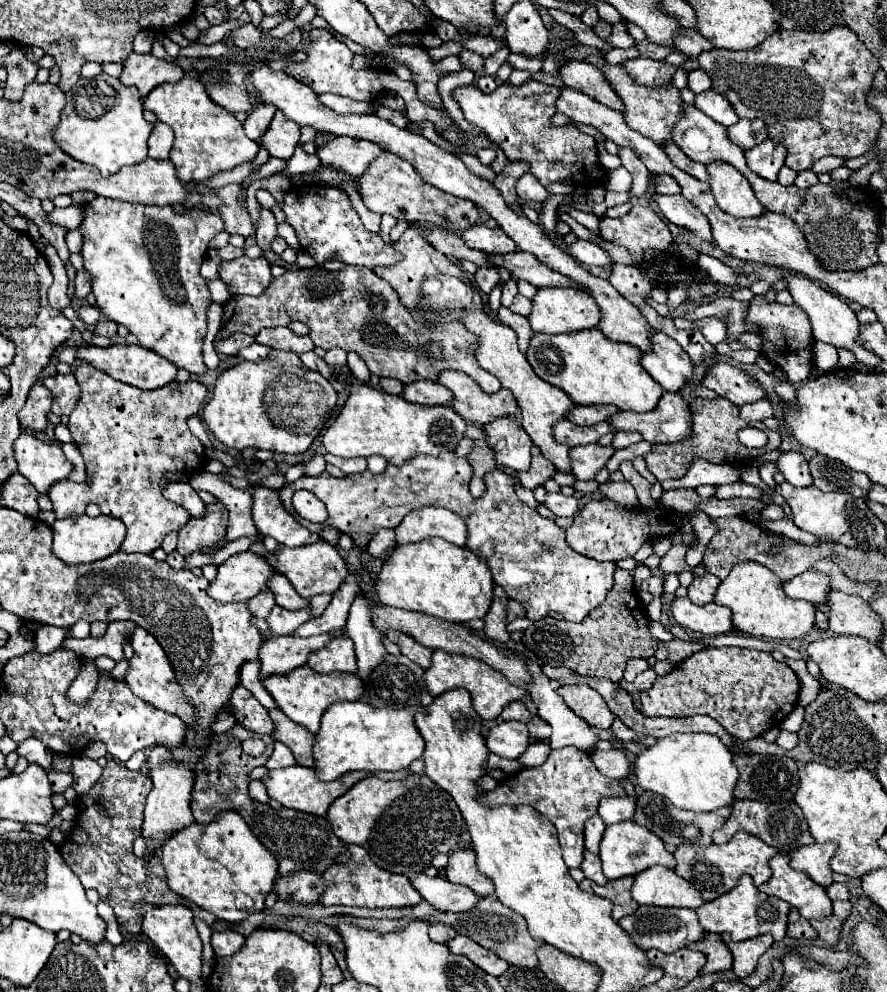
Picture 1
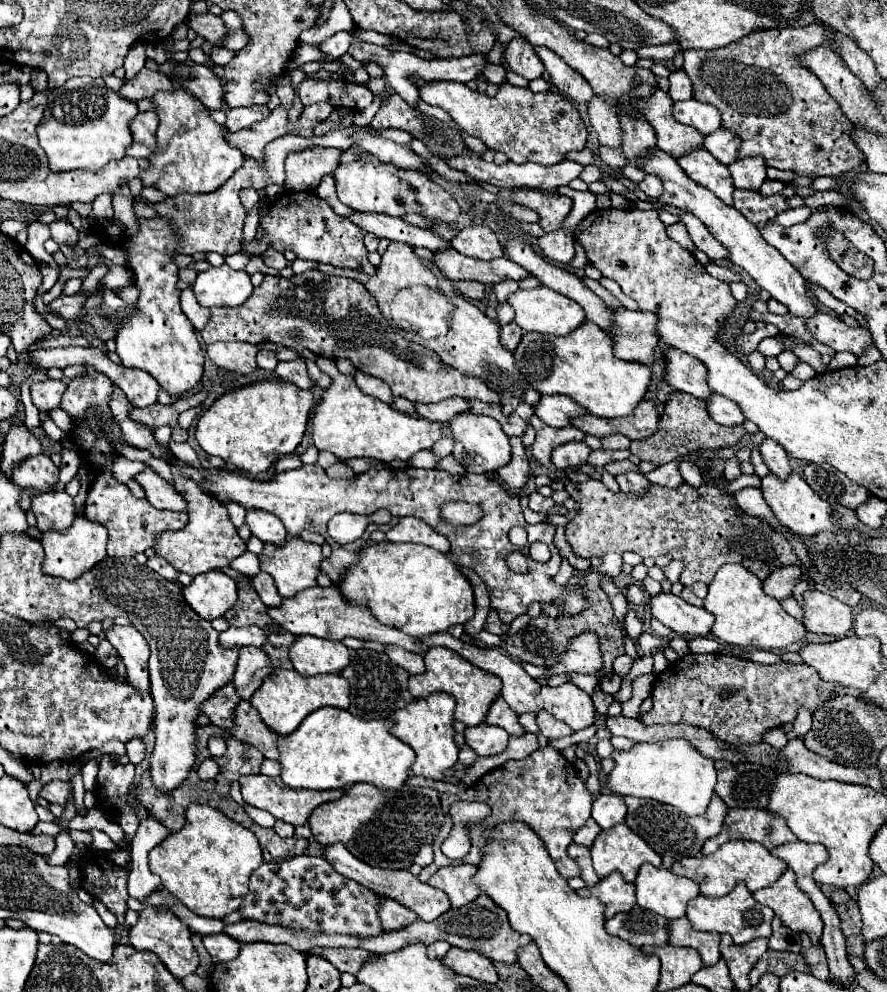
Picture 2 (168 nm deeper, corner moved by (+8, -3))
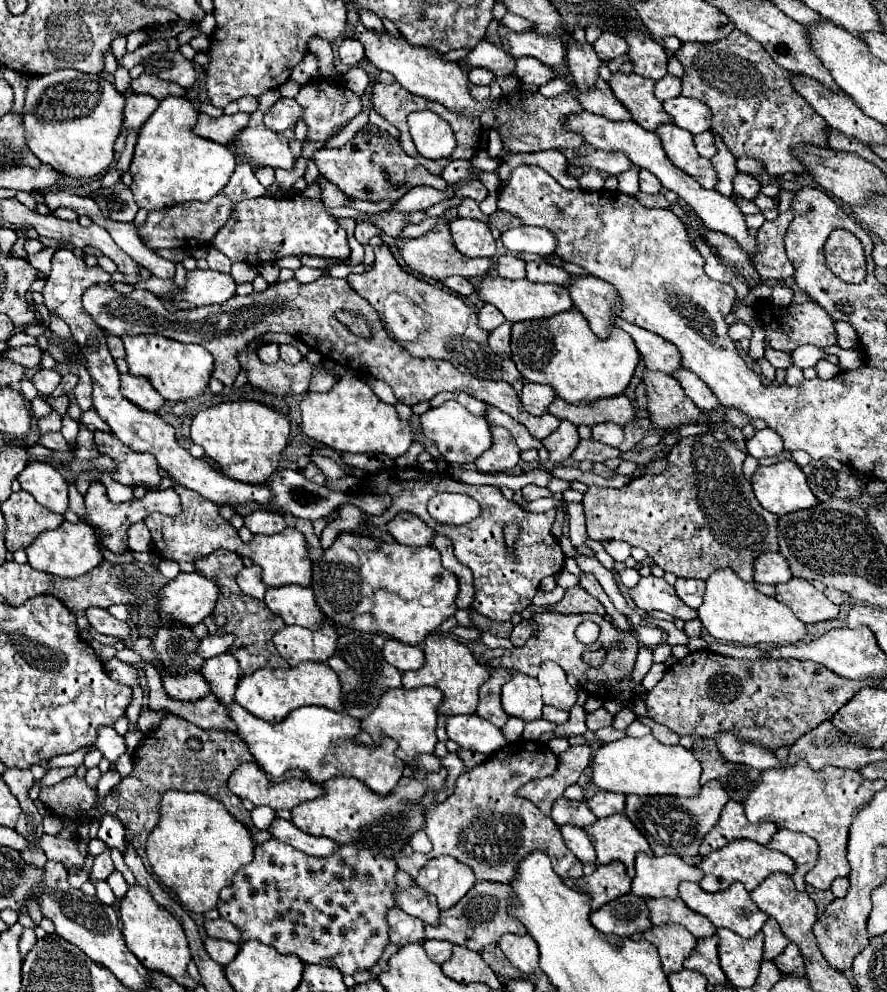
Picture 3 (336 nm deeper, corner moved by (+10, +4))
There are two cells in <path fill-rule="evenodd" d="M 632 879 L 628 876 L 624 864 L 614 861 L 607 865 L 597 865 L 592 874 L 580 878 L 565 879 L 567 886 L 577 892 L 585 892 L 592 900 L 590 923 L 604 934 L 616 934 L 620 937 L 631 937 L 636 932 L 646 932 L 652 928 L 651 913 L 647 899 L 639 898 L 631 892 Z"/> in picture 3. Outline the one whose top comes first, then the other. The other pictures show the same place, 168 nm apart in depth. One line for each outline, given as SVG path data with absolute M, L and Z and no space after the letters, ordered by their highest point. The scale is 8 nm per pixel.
M614 861L607 865L597 865L592 874L580 878L565 879L567 886L577 892L585 892L592 900L592 910L599 910L608 902L631 891L632 879L624 864Z
M628 892L590 914L590 923L604 934L631 937L652 928L647 899Z

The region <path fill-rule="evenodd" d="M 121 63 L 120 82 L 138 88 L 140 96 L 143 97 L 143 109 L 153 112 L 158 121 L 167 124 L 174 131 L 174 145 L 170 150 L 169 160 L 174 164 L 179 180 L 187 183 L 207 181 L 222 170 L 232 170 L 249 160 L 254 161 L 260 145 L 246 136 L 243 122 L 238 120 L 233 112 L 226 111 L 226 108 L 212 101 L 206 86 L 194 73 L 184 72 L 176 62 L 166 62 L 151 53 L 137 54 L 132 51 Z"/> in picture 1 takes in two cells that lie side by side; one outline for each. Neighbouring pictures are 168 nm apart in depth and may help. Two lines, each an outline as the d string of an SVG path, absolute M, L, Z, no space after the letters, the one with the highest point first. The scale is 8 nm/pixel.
M132 51L121 63L120 82L138 88L141 97L146 97L159 84L178 82L185 74L176 62L166 62L151 53Z
M185 72L175 83L159 84L146 97L143 109L153 112L158 121L174 131L175 139L169 160L175 166L179 180L203 182L222 170L232 170L240 164L254 161L260 145L246 136L243 122L233 112L215 104L194 73Z

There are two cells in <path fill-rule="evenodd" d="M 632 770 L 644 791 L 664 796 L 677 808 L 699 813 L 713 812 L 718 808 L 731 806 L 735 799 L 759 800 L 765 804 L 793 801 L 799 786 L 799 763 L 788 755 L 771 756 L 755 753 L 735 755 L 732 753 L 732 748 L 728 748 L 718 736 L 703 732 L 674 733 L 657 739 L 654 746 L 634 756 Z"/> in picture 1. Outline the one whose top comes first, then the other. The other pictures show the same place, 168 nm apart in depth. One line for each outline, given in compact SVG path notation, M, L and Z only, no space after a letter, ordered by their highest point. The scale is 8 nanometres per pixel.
M703 732L674 733L668 737L657 739L654 746L650 746L645 752L634 756L632 770L644 791L664 796L671 801L671 804L683 810L699 813L713 812L718 808L731 806L735 802L734 790L739 772L734 763L734 755L732 748L728 748L722 740L718 739L718 736Z
M770 754L734 755L734 763L738 767L739 778L734 790L735 799L759 800L765 804L776 804L793 801L799 786L799 763L787 756L771 756Z

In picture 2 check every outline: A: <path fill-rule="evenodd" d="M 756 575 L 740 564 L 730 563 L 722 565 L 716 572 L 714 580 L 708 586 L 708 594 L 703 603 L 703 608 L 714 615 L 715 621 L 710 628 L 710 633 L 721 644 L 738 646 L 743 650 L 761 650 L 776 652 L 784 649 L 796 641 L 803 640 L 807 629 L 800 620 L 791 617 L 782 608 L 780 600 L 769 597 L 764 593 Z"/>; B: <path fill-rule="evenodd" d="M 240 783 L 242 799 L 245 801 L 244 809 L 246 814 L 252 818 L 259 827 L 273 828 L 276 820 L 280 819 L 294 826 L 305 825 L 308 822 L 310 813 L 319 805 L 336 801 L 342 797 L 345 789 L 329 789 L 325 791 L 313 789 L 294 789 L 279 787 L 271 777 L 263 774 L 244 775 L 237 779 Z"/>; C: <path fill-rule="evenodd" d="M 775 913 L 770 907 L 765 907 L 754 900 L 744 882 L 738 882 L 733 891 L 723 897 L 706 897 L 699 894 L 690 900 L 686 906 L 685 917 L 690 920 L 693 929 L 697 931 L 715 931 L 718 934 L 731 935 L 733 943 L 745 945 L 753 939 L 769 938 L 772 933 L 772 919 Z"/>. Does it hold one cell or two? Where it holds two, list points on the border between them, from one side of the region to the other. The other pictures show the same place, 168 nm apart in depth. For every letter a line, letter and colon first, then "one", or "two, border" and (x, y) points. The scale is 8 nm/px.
A: one
B: two, border (245, 804), (267, 810), (276, 819)
C: one

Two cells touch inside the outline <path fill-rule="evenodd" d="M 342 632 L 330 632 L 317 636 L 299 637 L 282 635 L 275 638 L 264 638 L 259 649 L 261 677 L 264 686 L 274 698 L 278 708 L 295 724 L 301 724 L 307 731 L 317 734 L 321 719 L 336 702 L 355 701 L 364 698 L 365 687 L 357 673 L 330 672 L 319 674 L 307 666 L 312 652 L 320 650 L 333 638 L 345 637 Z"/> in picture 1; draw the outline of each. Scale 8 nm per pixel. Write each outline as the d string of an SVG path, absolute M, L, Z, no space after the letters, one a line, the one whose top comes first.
M337 631L310 637L282 635L264 638L259 649L262 679L307 665L312 652L324 648L333 638L345 636L344 633Z
M307 665L299 666L284 674L274 674L263 678L263 683L284 715L295 724L301 724L313 734L317 734L322 716L332 704L364 698L366 687L357 673L337 671L319 674Z

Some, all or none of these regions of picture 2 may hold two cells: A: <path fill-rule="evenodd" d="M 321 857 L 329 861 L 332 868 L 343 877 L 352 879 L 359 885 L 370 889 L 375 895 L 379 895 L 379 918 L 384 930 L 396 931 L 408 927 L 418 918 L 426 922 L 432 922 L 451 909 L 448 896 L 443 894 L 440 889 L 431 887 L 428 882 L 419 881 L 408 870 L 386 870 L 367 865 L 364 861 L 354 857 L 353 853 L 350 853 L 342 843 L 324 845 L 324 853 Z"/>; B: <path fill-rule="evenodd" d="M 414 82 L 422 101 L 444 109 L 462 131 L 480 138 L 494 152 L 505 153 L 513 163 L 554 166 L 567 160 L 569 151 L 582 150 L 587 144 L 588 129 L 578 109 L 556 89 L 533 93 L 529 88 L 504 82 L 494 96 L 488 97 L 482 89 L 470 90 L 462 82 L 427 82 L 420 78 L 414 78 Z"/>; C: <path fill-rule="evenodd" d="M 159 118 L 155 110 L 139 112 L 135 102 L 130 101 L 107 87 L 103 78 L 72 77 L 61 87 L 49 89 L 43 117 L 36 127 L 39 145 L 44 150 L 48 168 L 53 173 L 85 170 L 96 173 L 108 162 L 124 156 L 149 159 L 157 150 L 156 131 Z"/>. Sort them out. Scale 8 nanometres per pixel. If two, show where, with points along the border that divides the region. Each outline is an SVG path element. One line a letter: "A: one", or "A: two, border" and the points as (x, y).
A: two, border (379, 896), (393, 898), (408, 907), (419, 917)
B: one
C: two, border (138, 111), (128, 124), (131, 131), (131, 143), (125, 149), (127, 155)

